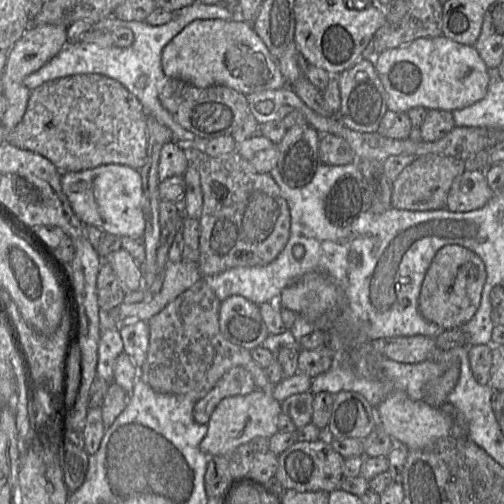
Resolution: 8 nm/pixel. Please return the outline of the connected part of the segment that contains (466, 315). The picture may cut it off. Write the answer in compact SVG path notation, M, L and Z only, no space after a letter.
M455 244L442 247L435 254L421 286L418 302L420 314L442 330L460 329L476 314L486 277L485 265L473 251Z

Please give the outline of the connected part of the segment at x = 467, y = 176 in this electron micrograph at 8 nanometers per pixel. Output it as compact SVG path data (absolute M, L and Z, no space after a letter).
M466 170L452 183L445 208L451 212L469 212L482 208L494 195L483 171Z

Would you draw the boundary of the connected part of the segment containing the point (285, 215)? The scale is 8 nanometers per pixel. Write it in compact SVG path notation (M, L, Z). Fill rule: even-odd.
M193 149L188 154L200 174L203 194L197 262L203 278L235 267L265 266L275 260L288 242L291 217L288 203L271 175L257 172L236 152L211 157L202 149Z

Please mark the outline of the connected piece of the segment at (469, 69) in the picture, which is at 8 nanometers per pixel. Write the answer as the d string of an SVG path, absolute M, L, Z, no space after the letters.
M443 35L417 38L400 47L377 54L373 61L388 95L387 108L398 113L406 113L413 107L445 111L465 108L486 96L491 79L488 67L474 46L460 44Z

